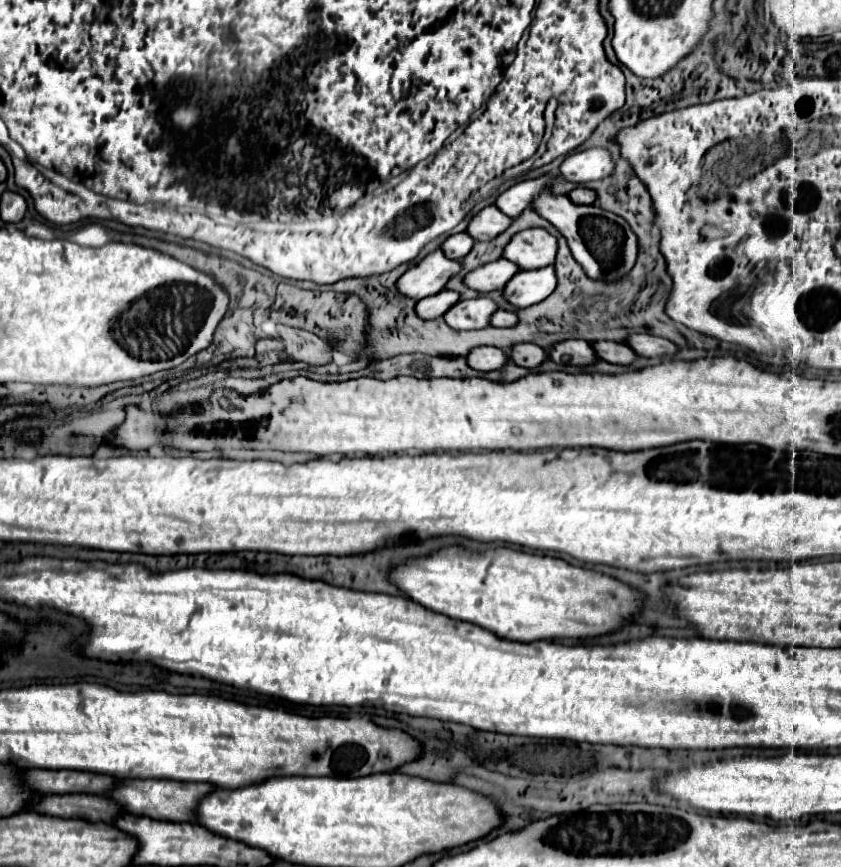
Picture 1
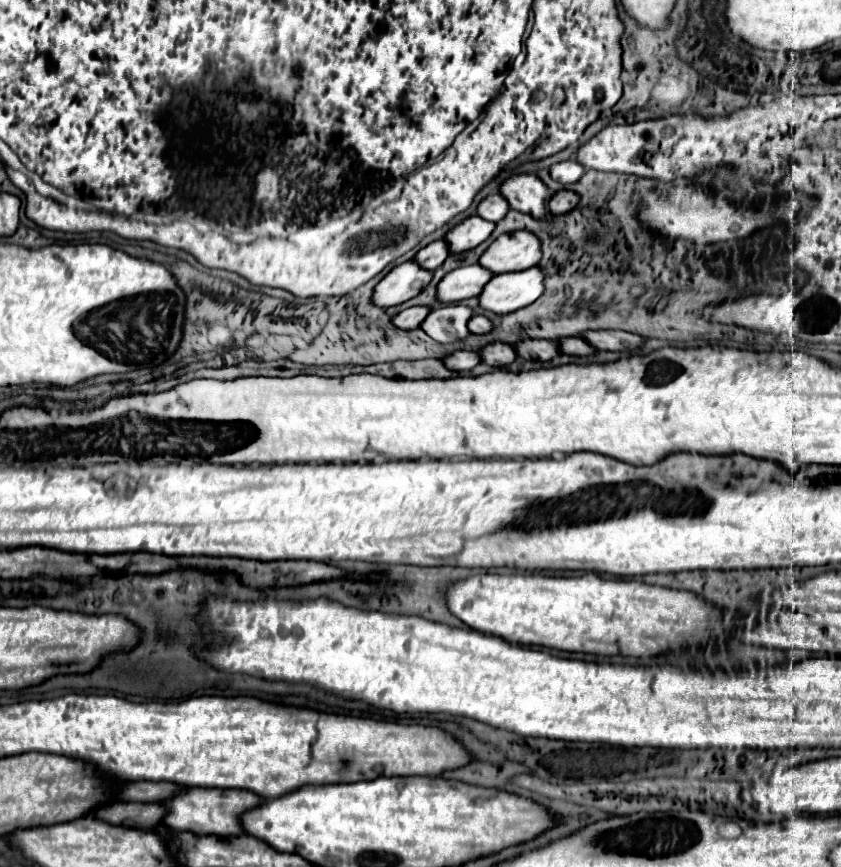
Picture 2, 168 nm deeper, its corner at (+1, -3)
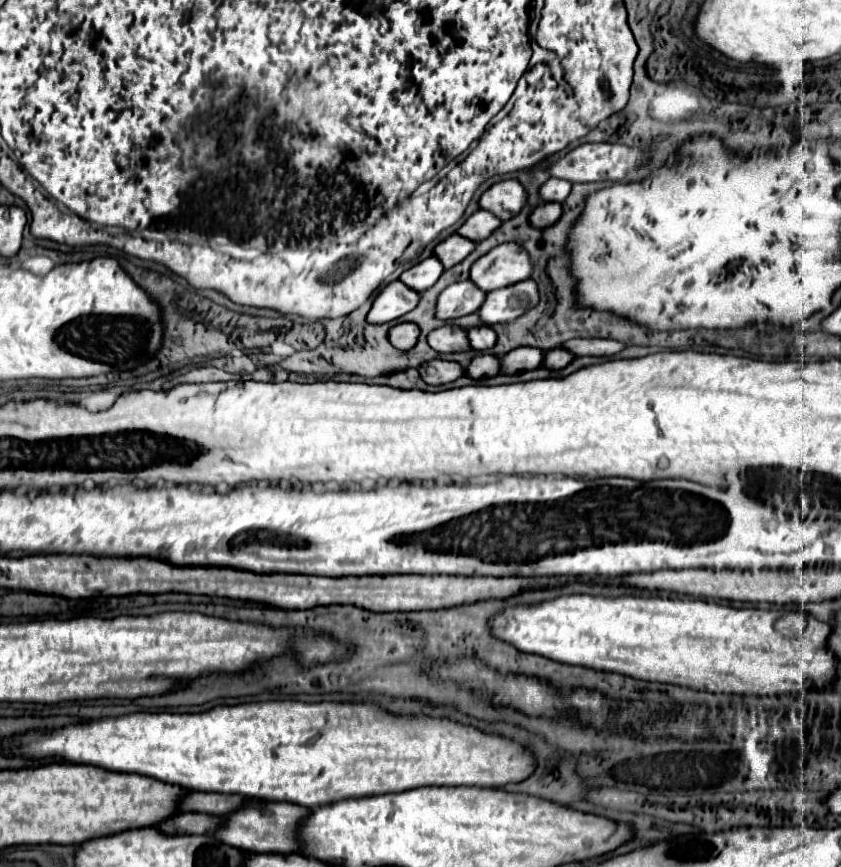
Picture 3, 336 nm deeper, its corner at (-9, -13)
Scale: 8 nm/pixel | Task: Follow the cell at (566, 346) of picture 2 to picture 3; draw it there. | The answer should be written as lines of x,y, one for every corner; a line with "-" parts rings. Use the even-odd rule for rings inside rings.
554,348
554,350
548,350
546,356
544,356
544,366
546,368
552,368
552,370
560,370
564,366
568,366
570,362
574,360
574,356
562,348

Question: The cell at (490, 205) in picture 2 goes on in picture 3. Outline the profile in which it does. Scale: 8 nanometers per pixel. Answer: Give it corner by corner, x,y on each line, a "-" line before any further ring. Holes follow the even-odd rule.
478,210
474,212
464,224
462,228
458,230
460,236
466,236
470,240
484,240
488,238
496,228
502,226
502,220
496,218
492,212
486,212
486,210

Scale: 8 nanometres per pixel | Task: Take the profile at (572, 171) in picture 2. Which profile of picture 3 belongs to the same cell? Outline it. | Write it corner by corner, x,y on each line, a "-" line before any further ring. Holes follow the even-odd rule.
550,178
540,188
540,194
542,194
544,202
564,202
566,196
570,194
570,190
572,190
572,182
562,180
562,178

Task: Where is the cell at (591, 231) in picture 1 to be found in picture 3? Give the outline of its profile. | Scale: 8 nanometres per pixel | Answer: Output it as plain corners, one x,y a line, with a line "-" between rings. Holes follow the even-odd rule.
504,180
482,194
480,208
496,214
500,220
510,220
526,206
526,196
526,188
518,180

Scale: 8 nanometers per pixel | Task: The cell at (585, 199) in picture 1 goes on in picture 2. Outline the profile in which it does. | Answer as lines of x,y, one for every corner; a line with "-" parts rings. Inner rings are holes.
558,190
556,194
552,194
548,198
546,206
548,206
548,212
552,216
558,216
558,214
566,214
566,212
574,210
576,204
578,204
578,198
574,196
574,192
570,192
570,190

